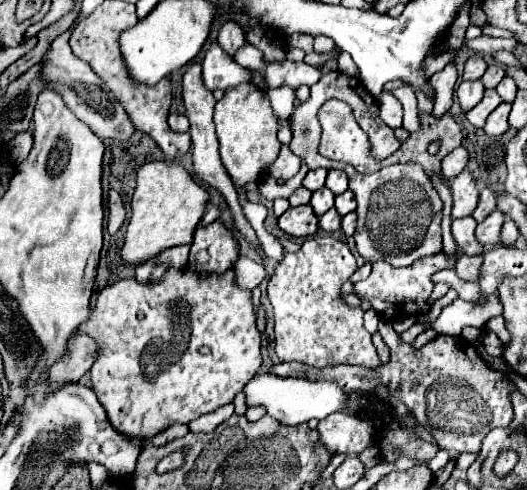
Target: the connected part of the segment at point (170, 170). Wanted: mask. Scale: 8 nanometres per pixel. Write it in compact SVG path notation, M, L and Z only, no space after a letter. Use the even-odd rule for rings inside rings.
M147 162L137 172L137 186L131 200L131 218L123 246L119 250L121 262L139 266L153 260L163 250L191 244L195 226L199 224L209 194L193 182L181 164L175 162Z

